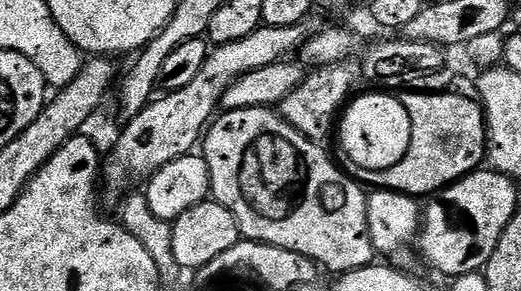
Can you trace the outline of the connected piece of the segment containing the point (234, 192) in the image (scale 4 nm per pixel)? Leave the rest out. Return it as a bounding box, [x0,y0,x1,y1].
[201,106,377,274]

